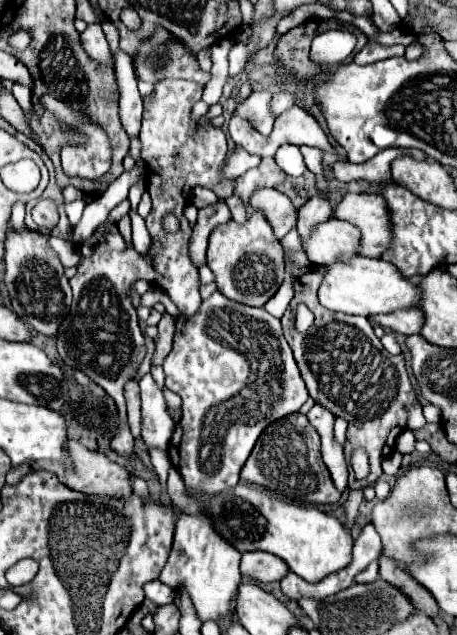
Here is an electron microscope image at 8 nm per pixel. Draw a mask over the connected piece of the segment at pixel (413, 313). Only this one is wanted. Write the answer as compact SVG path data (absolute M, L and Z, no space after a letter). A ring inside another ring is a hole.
M404 309L398 313L372 317L372 319L376 323L380 323L384 329L392 329L402 335L416 335L416 333L420 333L420 329L424 325L424 313L420 309Z

